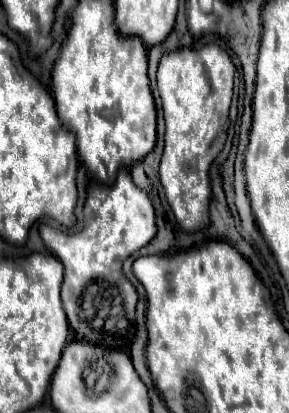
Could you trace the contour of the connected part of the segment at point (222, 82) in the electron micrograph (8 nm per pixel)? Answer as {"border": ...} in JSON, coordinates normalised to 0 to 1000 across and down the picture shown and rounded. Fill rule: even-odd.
{"border":[[[706,111],[685,121],[664,116],[616,116],[561,136],[547,155],[547,223],[567,257],[567,291],[574,291],[574,349],[567,373],[554,387],[554,441],[567,450],[574,479],[609,518],[637,562],[692,557],[727,538],[720,523],[720,489],[727,489],[727,441],[720,441],[720,407],[747,383],[775,329],[761,334],[761,315],[789,315],[789,266],[803,247],[803,213],[810,213],[810,155],[796,136],[761,121],[754,111]]]}

